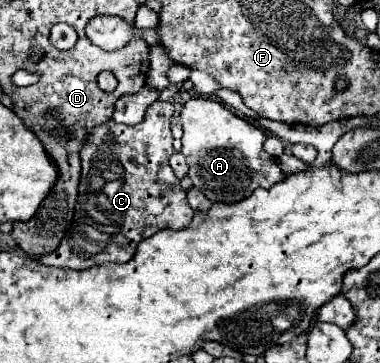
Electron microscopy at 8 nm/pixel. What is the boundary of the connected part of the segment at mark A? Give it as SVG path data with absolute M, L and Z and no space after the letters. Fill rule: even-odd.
M206 96L190 98L182 110L180 110L180 122L184 128L182 136L182 154L188 160L188 176L192 180L192 186L196 186L210 202L222 202L222 204L236 204L244 198L248 198L256 188L270 188L284 180L284 174L278 166L278 162L264 150L264 132L256 126L252 126L248 120L238 118L232 114L224 104L218 100L208 100Z

